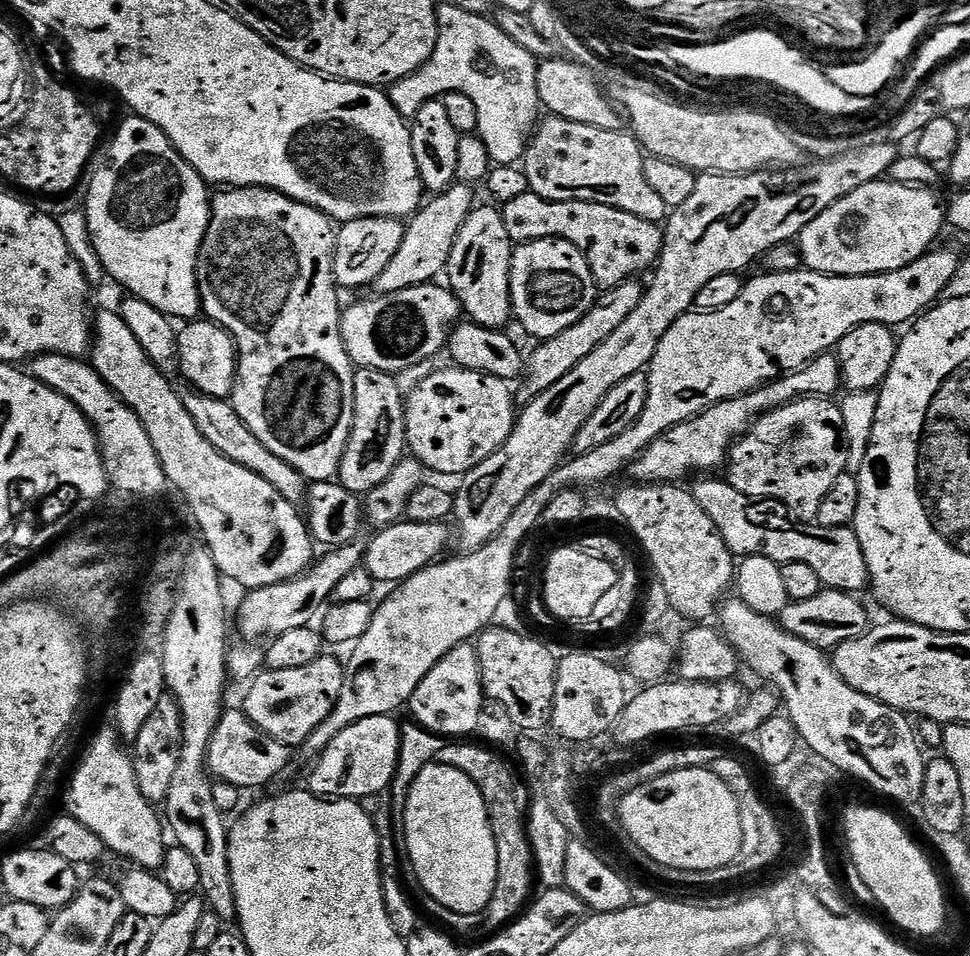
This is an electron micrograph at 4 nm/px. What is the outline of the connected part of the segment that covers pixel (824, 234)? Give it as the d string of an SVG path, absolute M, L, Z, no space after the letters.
M887 178L858 186L854 194L846 194L846 198L822 210L800 231L803 267L827 276L873 276L910 266L910 262L928 255L940 231L946 228L945 205L934 193L932 188L896 184Z

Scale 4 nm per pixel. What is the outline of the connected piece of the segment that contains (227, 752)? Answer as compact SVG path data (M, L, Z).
M225 711L212 735L208 747L208 770L217 781L233 784L235 788L260 788L284 772L288 764L289 745L270 738L258 726L254 726L243 711Z

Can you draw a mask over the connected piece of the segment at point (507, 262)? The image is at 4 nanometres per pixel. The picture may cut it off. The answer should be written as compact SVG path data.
M473 207L472 213L454 242L454 250L446 269L447 287L460 299L463 313L471 323L481 328L507 329L508 319L513 319L510 270L514 245L510 234L506 234L506 222L502 222L500 208Z

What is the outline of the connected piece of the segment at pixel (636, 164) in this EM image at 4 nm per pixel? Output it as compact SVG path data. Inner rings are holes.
M549 115L547 119L537 127L532 139L529 140L522 161L531 192L547 200L558 202L581 200L582 202L598 202L602 206L614 206L618 210L638 214L638 218L646 218L646 222L655 224L667 221L670 209L650 186L650 182L646 182L646 170L644 169L646 153L640 147L640 141L636 139L635 135L624 130L619 132L598 130L598 126L586 126L582 122L570 122L566 118L558 118L554 115Z

